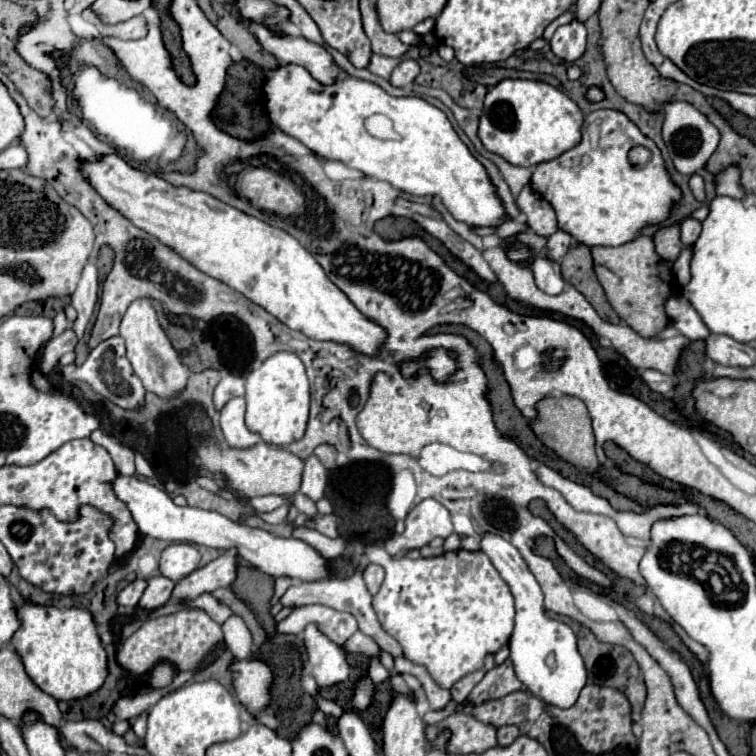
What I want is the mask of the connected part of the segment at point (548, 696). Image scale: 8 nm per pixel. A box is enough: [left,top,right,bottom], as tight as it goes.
[482,534,588,708]

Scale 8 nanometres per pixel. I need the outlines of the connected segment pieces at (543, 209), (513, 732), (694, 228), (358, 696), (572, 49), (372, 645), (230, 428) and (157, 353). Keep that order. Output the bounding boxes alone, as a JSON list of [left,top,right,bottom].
[[516,186,558,236],[498,726,520,746],[682,218,702,244],[350,676,376,710],[550,20,586,64],[344,630,382,658],[220,398,260,448],[120,298,190,398]]

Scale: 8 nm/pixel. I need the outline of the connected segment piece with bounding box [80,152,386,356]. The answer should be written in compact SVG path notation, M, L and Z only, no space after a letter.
M116 152L104 154L98 160L82 160L80 170L84 172L92 188L104 198L104 202L110 208L116 208L134 226L156 236L164 246L172 248L178 256L188 260L200 272L228 284L230 288L238 290L248 300L252 300L254 304L262 306L266 312L276 316L288 328L304 332L308 338L314 338L314 340L344 342L352 346L356 352L362 352L368 356L378 354L386 336L384 330L376 326L374 322L370 322L368 318L364 318L356 310L356 306L346 298L346 294L336 284L330 282L322 266L312 258L312 254L304 250L300 242L288 232L284 232L282 228L270 226L254 216L248 216L240 212L238 208L228 206L206 192L196 192L186 186L172 186L158 174L132 168Z

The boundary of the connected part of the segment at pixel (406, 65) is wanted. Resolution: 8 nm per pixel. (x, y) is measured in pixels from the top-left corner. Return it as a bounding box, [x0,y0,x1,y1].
[390,58,420,86]

